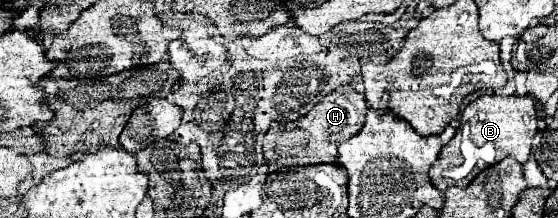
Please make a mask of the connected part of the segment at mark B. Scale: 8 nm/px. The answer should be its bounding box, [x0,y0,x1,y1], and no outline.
[429,95,537,191]

